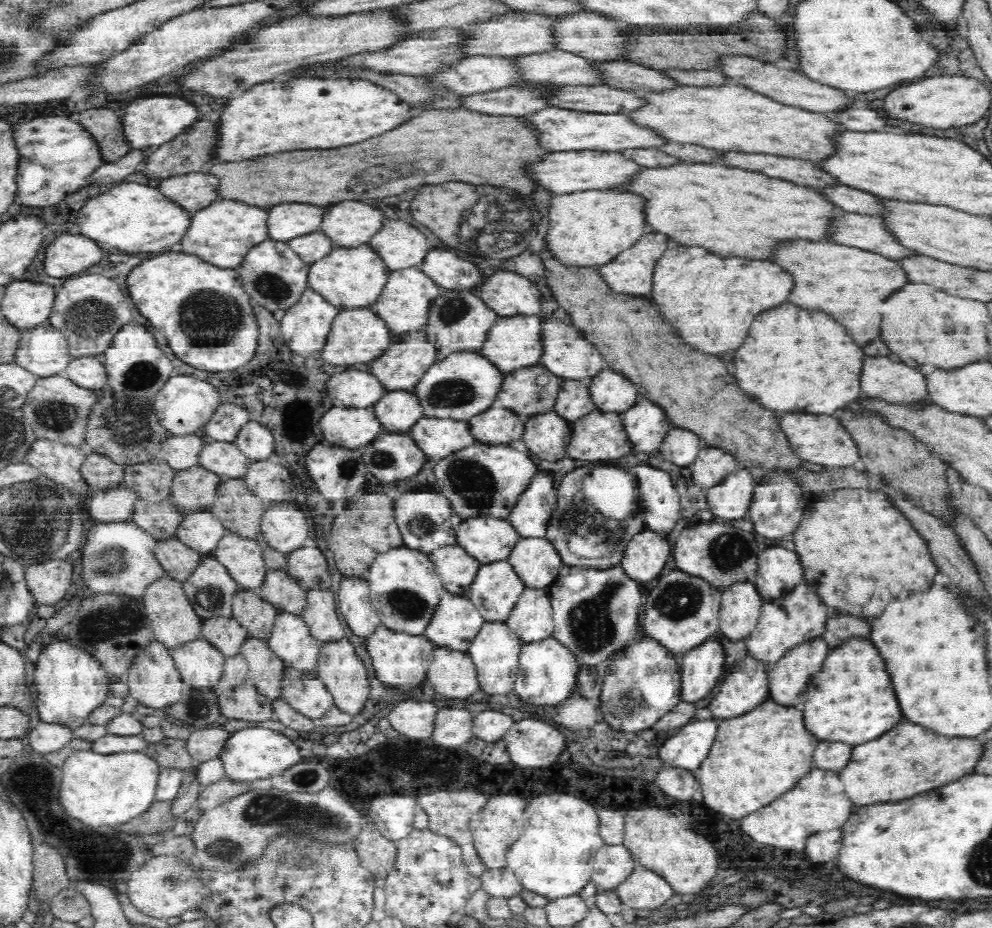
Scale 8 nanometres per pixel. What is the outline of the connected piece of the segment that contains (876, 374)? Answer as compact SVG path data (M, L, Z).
M868 357L864 361L864 372L862 372L862 392L874 398L893 400L894 402L909 401L927 398L927 380L924 374L920 374L916 368L908 367L901 360L893 362L888 357Z

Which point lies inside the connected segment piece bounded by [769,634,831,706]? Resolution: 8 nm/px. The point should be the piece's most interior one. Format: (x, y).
(788, 677)

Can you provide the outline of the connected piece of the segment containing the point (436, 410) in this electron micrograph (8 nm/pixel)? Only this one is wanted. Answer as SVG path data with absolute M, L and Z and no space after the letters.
M462 350L452 352L446 358L440 358L433 362L420 381L413 388L413 392L420 399L424 414L427 416L437 416L438 418L455 418L456 420L466 420L484 412L488 407L492 407L497 400L503 379L506 374L481 351L478 350Z

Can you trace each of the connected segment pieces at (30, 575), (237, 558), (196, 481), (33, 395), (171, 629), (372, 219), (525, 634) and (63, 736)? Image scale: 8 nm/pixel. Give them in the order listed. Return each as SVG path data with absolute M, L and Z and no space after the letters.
M76 556L50 558L46 562L36 562L25 568L29 589L38 604L54 606L68 590L72 575L76 573Z
M227 531L209 555L221 562L240 587L258 588L268 570L255 538Z
M200 464L180 470L174 475L171 499L183 511L208 509L216 496L216 486L222 476L204 468Z
M63 372L40 377L20 409L23 417L30 422L37 438L49 438L74 446L84 446L86 420L90 414L90 406L97 398L98 392L76 385Z
M167 574L156 578L156 580L148 582L144 588L144 594L140 598L146 607L148 619L152 623L154 638L166 644L168 648L172 649L176 644L188 642L188 640L198 638L200 635L203 619L196 615L193 606L187 599L182 581Z
M344 199L344 202L322 206L320 228L335 245L358 246L368 243L376 230L380 230L383 213L377 205Z
M525 587L504 621L524 642L538 642L553 636L553 608L545 588Z
M40 720L28 735L30 746L40 754L61 749L72 739L73 729L59 722L44 722Z

